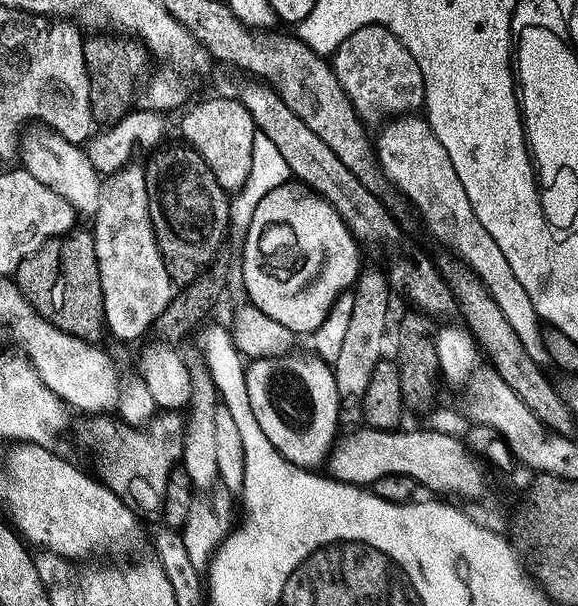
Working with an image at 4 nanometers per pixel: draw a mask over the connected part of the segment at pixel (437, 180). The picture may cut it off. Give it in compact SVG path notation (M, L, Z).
M400 116L383 123L385 126L381 128L380 135L375 135L374 138L374 149L380 169L384 171L389 183L399 193L401 190L408 197L409 204L420 213L425 228L442 245L456 246L455 257L487 284L494 304L498 304L510 328L518 332L522 348L530 352L530 360L547 363L548 353L542 344L542 323L534 304L530 304L530 296L526 296L526 288L518 284L514 268L510 268L506 256L502 256L502 248L494 244L494 236L490 236L490 232L482 228L478 216L474 216L470 196L466 196L466 188L462 188L458 172L454 172L454 164L450 164L446 148L442 148L428 121L423 117L416 117L420 116Z

